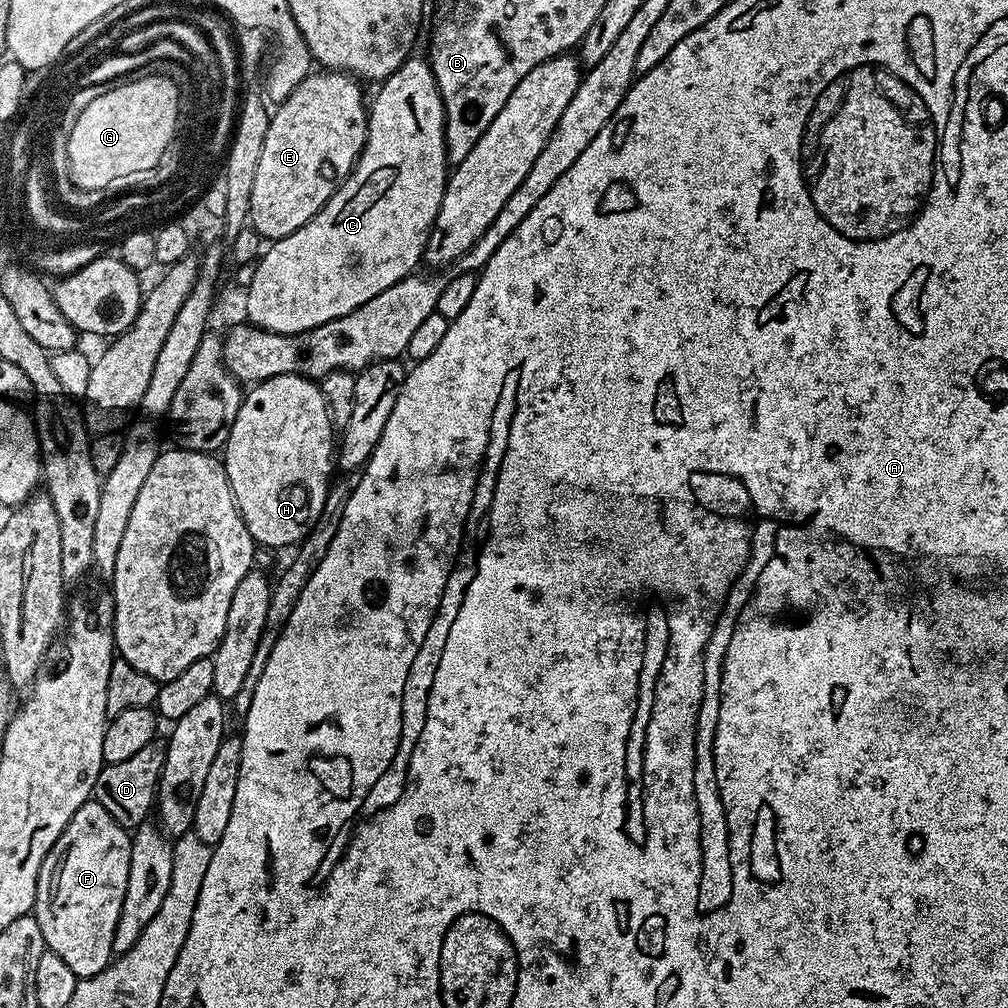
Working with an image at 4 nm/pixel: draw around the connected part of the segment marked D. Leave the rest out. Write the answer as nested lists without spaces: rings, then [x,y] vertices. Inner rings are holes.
[[[154,739],[138,754],[126,758],[126,762],[114,762],[105,764],[104,769],[98,774],[98,782],[94,799],[102,806],[106,806],[106,814],[114,818],[123,828],[135,830],[153,815],[154,805],[158,800],[160,775],[164,769],[165,745],[159,739]]]

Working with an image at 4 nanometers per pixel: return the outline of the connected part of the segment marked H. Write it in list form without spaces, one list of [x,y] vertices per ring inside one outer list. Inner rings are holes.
[[[275,376],[249,387],[243,397],[237,417],[234,418],[232,428],[229,430],[226,443],[227,450],[228,456],[223,457],[224,473],[228,476],[228,481],[232,487],[232,497],[236,499],[236,509],[240,511],[240,517],[244,520],[246,530],[250,530],[253,540],[261,549],[279,550],[299,545],[304,537],[311,532],[313,524],[320,519],[320,512],[324,509],[325,504],[329,503],[328,483],[332,480],[332,468],[334,472],[334,429],[326,406],[326,398],[322,394],[319,383],[315,380],[309,380],[306,376]]]

